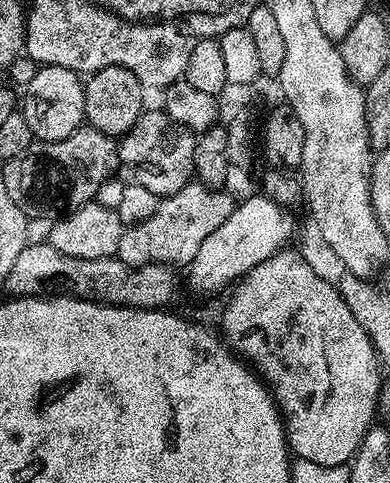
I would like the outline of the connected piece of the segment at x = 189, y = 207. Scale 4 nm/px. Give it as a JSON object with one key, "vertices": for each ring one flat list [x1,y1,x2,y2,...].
{"vertices":[[195,180,188,182,186,188,178,188,178,192,161,198,158,208,154,208,154,212,150,212,150,216,146,216,146,220,133,226,125,226,122,240,118,240,118,252,115,257,131,266,145,266,161,262,164,266,173,268,187,267,188,263,194,260,194,255,206,240,206,236,210,236,210,232,215,232,226,221,226,216,230,216,230,212,238,205,237,199,232,199,227,194,228,192,224,188,212,190]]}

